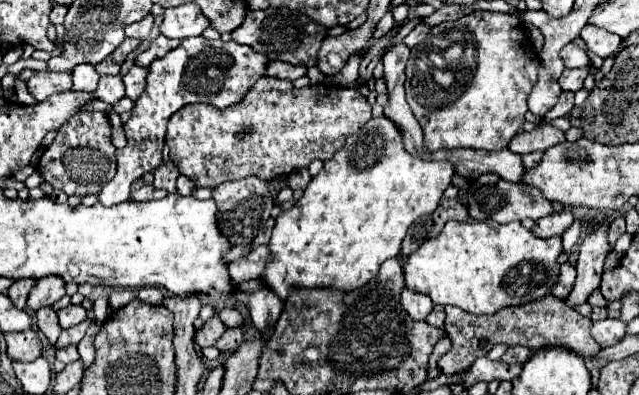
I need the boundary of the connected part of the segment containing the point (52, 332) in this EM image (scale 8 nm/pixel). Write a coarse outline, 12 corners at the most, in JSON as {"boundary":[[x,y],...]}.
{"boundary":[[36,310],[38,328],[56,344],[62,332],[56,310]]}

